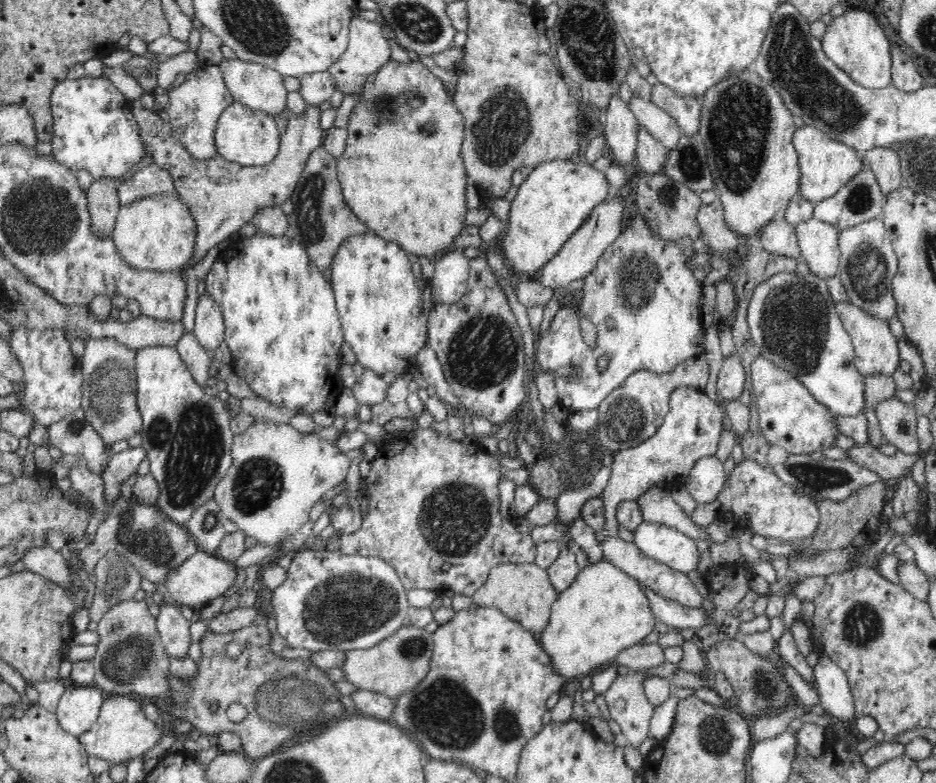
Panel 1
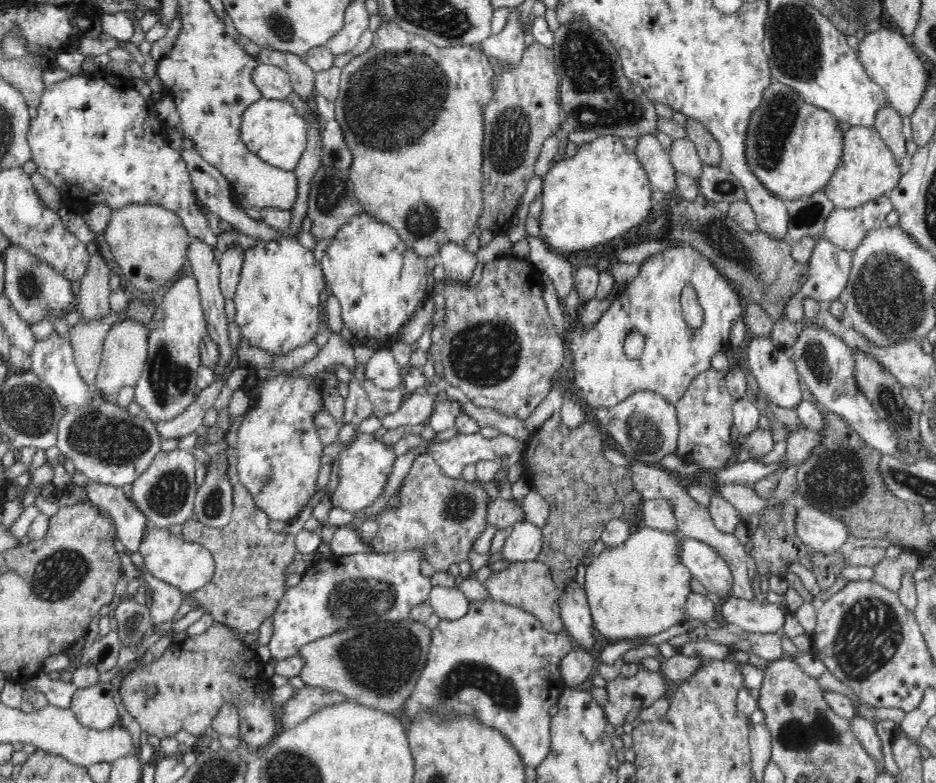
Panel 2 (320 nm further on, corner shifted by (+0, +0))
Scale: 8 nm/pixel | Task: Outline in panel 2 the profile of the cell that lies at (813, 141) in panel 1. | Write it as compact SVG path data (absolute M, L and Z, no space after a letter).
M852 126L843 132L842 162L838 164L834 176L824 186L826 197L835 208L854 209L888 195L900 182L900 164L896 163L894 153L882 141L874 127Z

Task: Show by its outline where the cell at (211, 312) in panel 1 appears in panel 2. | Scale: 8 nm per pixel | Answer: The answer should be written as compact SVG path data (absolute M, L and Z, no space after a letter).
M230 245L221 248L222 258L219 261L220 291L225 299L233 299L238 282L240 280L240 270L244 262L244 247L240 245Z

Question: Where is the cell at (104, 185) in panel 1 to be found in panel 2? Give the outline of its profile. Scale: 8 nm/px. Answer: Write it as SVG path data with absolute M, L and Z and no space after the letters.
M98 251L90 256L84 276L80 279L78 311L81 320L92 322L106 318L110 314L110 278L111 270L107 261Z

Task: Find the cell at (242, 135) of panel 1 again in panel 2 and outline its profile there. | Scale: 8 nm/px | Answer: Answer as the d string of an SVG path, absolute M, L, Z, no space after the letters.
M262 98L254 102L254 105L251 105L245 111L245 114L242 116L241 124L241 138L250 152L258 155L264 162L276 168L290 171L295 170L303 152L307 148L309 128L305 115L300 116L298 110L296 110L292 104L286 102L286 100L269 100L268 98Z

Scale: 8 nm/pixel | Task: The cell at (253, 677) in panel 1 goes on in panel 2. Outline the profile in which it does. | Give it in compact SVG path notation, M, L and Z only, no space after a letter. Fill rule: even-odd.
M214 623L204 634L187 637L179 643L172 642L158 660L140 665L129 672L122 679L119 692L124 707L140 724L142 732L162 739L175 737L180 730L184 730L195 737L200 737L211 726L219 708L224 703L232 703L238 709L244 743L250 745L252 750L259 751L264 748L280 731L278 716L274 715L274 712L278 714L278 707L271 703L270 696L262 696L260 685L254 689L256 682L250 682L250 678L258 674L258 653L252 646L246 645L239 639L240 634L233 628ZM148 685L155 685L158 689L157 694L152 698L147 696L147 692L145 694Z

